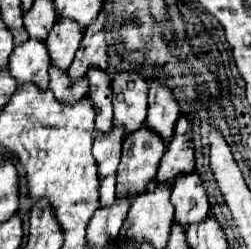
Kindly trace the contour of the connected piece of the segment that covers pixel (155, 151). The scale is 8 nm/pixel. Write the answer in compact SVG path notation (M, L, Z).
M139 128L123 140L123 156L117 170L117 198L133 200L143 194L149 182L155 178L165 144L147 128Z

